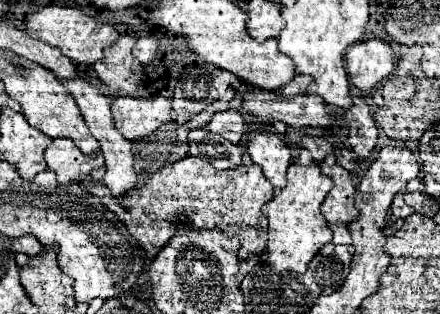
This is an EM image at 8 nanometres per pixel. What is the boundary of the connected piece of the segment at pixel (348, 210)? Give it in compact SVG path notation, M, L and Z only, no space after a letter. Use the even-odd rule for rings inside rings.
M333 158L321 160L319 168L333 180L333 190L321 204L321 214L325 216L325 220L333 224L349 224L351 220L357 220L359 212L355 208L355 184L351 180L351 174L335 164Z

